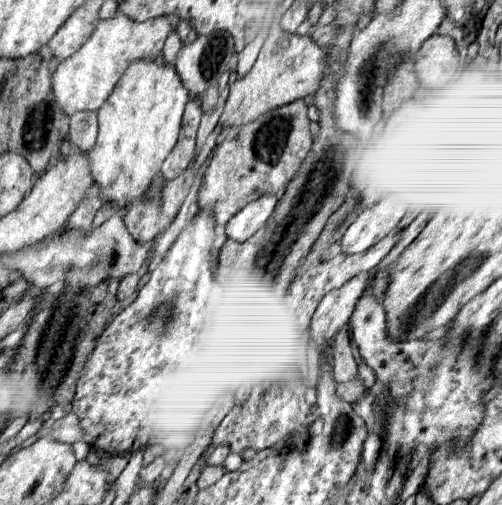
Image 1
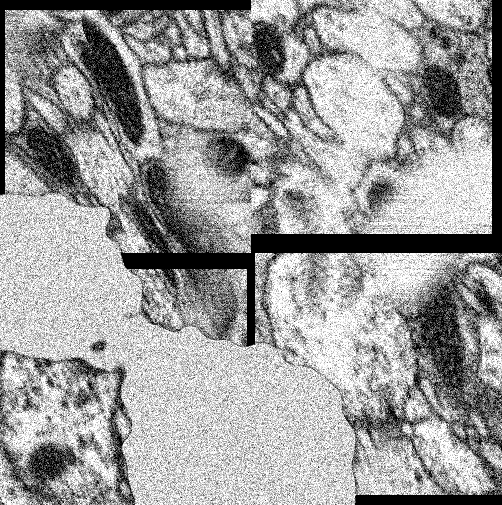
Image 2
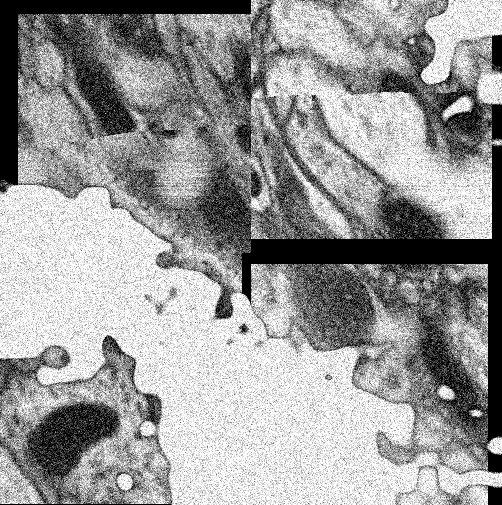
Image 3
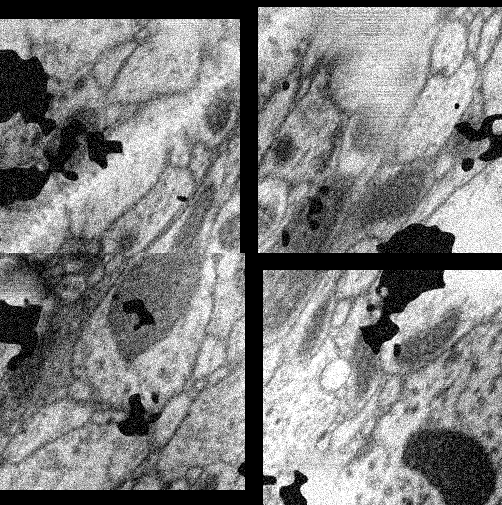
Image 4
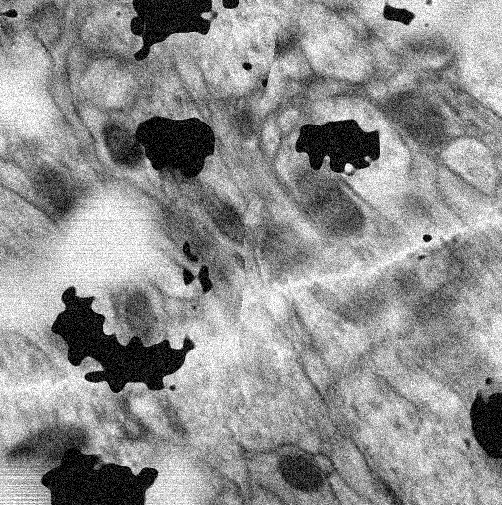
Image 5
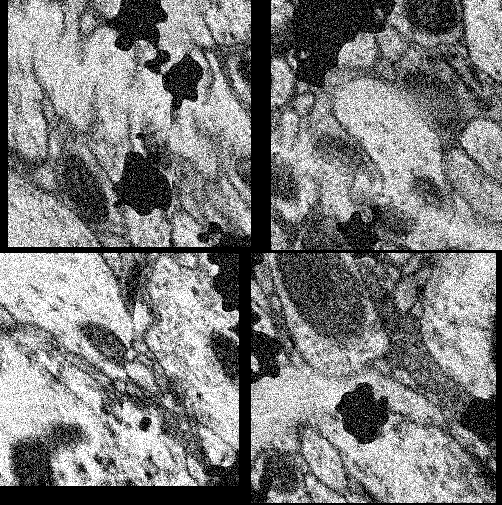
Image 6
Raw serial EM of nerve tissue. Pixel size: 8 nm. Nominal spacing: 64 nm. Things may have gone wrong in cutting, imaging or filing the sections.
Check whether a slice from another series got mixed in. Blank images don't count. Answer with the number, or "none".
none

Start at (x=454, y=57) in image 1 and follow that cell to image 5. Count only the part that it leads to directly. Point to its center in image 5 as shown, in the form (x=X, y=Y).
(x=29, y=55)

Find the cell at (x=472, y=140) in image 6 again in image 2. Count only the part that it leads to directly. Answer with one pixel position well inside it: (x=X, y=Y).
(x=476, y=143)

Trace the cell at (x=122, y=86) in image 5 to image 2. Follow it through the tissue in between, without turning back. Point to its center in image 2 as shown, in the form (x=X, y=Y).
(x=195, y=92)

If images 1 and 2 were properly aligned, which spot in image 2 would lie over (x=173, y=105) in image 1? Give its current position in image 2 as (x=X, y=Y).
(x=317, y=85)

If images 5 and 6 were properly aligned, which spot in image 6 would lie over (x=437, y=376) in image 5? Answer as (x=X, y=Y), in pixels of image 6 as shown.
(x=418, y=392)

